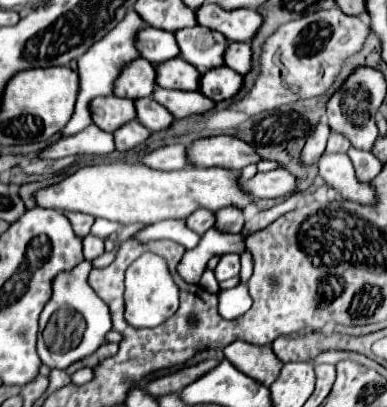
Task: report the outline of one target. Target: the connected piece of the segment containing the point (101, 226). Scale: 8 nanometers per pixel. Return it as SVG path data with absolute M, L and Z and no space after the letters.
M96 219L94 221L94 225L92 225L92 233L96 235L96 237L100 237L100 239L106 239L108 235L112 235L114 231L120 231L122 227L118 225L118 223L112 223L112 221L108 221L108 219Z

